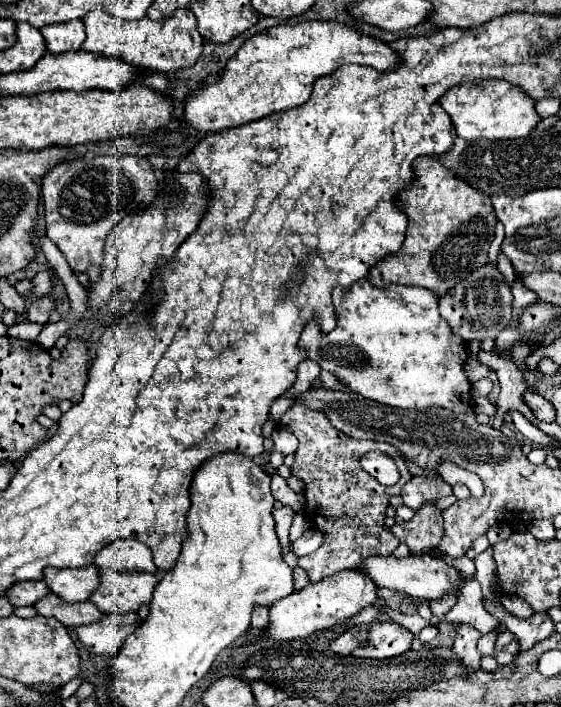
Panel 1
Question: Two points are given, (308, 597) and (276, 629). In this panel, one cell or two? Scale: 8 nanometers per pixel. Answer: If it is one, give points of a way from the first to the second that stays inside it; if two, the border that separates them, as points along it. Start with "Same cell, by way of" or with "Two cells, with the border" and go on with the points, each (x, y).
Same cell, by way of (295, 613)

